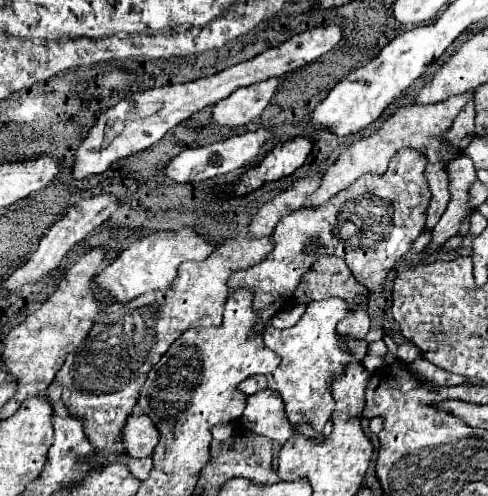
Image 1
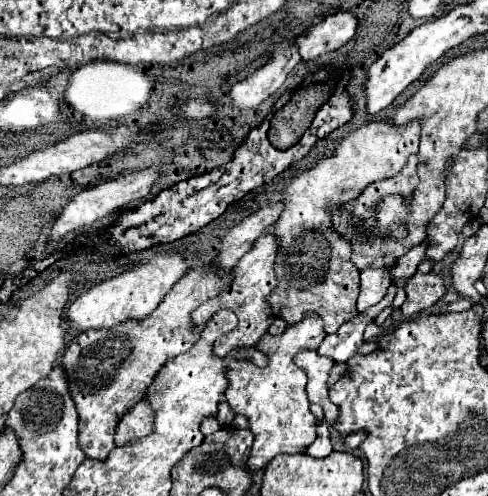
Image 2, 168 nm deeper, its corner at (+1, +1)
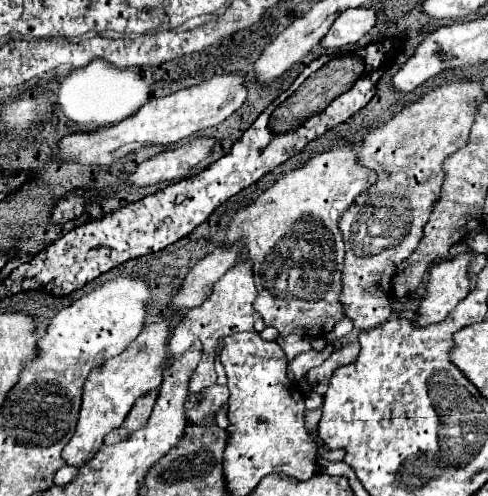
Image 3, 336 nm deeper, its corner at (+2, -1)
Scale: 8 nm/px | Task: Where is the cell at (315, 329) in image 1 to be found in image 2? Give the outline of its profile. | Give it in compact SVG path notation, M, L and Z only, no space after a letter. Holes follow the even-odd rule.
M306 316L302 322L286 328L280 336L264 334L256 348L268 356L268 366L258 368L250 360L244 360L238 350L230 350L224 356L228 364L228 388L224 392L234 414L242 414L248 418L248 428L254 434L254 444L248 456L248 470L260 470L278 454L304 454L306 448L316 438L316 418L310 412L310 402L306 398L306 380L304 372L292 364L292 356L300 348L316 350L320 340L326 336L322 320L316 316Z

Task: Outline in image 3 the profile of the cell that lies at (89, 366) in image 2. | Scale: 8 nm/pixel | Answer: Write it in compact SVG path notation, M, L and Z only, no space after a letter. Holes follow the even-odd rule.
M163 316L159 322L145 326L143 332L131 342L131 346L127 346L119 356L109 358L107 362L103 362L103 366L91 370L87 382L83 384L83 404L77 420L77 430L63 450L63 458L67 460L67 464L81 468L85 462L89 462L103 446L103 438L111 430L121 426L121 422L131 412L131 406L137 402L137 398L143 396L143 390L161 386L171 332L171 318Z

